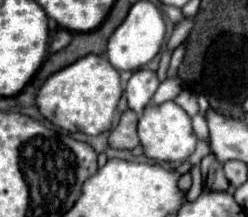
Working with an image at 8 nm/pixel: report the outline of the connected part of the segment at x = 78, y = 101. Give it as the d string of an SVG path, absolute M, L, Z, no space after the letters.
M86 55L48 77L48 81L38 91L36 105L50 123L66 131L100 135L104 131L110 131L120 97L122 97L120 73L108 63L104 55Z

